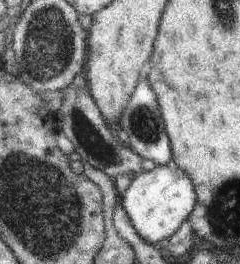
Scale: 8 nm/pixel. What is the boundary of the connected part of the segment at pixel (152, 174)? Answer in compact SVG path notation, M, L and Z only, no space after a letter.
M173 163L156 165L154 170L144 171L140 176L131 179L131 183L119 199L140 238L155 247L160 241L172 238L196 206L194 185L186 176L186 172L182 172Z

